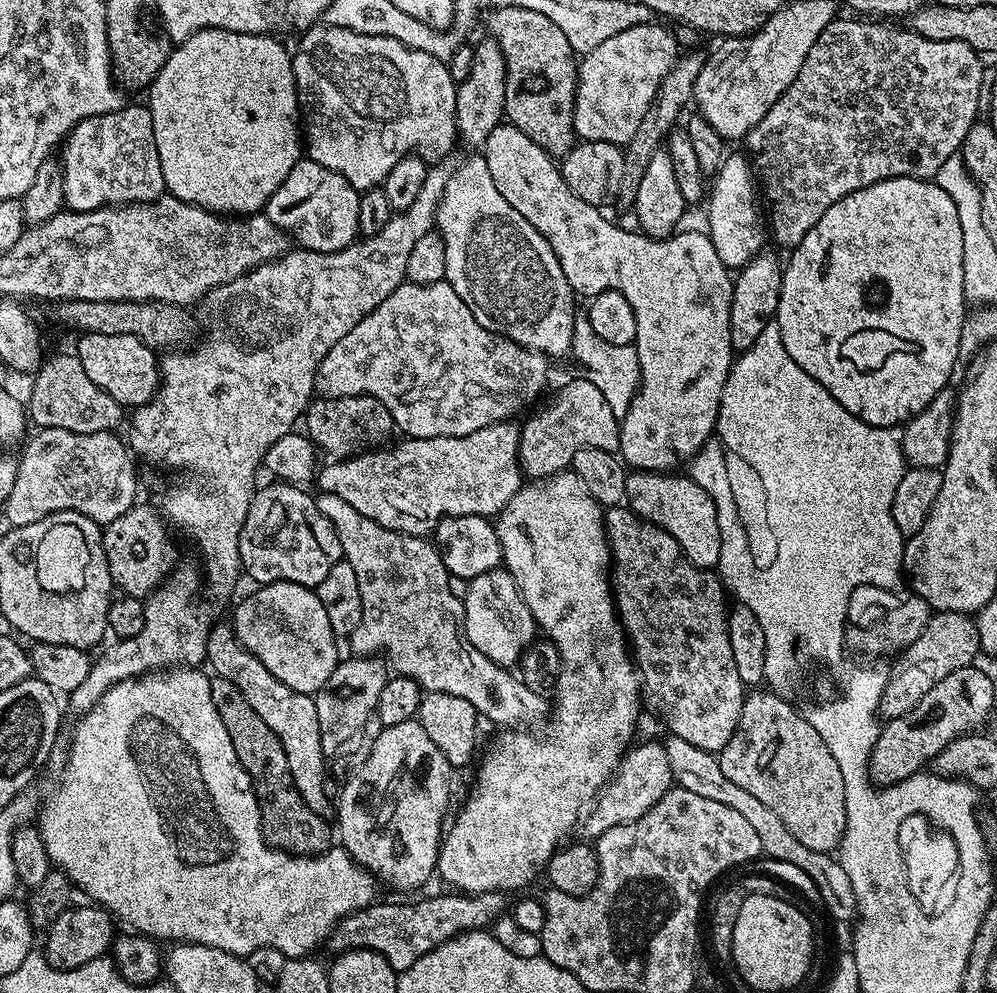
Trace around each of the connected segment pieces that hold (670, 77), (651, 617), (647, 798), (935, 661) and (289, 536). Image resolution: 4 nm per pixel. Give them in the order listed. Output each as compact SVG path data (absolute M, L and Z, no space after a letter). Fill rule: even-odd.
M688 50L677 55L674 66L665 74L658 86L658 94L650 110L646 110L646 118L642 118L642 126L638 126L638 134L634 134L634 138L630 138L630 142L623 145L622 186L616 195L616 200L622 207L631 209L635 205L638 185L642 183L642 174L646 174L646 166L650 166L650 158L654 158L654 154L661 151L662 141L677 127L676 119L679 118L684 104L693 103L694 86L705 59L705 53L700 53L700 50Z
M612 506L605 511L604 531L608 533L608 547L612 550L610 587L616 602L620 623L624 626L626 639L630 645L632 659L640 674L643 707L647 711L649 708L654 715L660 716L661 722L669 728L667 731L671 735L690 742L690 746L698 746L698 750L719 754L726 746L726 742L730 742L730 738L738 726L738 718L742 714L742 706L744 705L744 697L746 695L744 680L740 677L739 666L736 665L736 652L732 649L732 636L728 633L729 597L726 595L724 581L720 579L715 571L707 568L696 568L691 561L685 559L684 552L681 550L678 542L666 530L660 529L648 521L644 521L641 517L636 516L631 508L627 506Z
M663 743L638 744L629 747L624 753L620 765L616 767L616 773L591 805L592 813L588 817L587 815L583 817L582 828L584 824L585 834L592 836L588 838L599 838L614 826L622 826L626 822L634 822L642 818L642 814L646 814L646 810L650 810L650 806L654 806L658 798L662 798L668 789L673 787L667 747Z
M936 612L930 618L928 628L922 630L922 635L912 645L895 657L896 660L888 668L888 685L880 695L880 712L888 720L898 718L926 694L930 694L933 686L938 686L946 674L954 674L954 670L962 670L973 663L977 655L981 655L980 626L979 623L967 612Z
M268 482L265 486L257 487L252 495L250 510L246 514L246 522L240 531L240 567L249 576L256 580L257 585L273 584L274 582L294 582L310 589L315 589L326 573L330 571L343 557L344 551L338 542L338 534L330 522L318 510L315 499L307 496L303 487L283 482Z

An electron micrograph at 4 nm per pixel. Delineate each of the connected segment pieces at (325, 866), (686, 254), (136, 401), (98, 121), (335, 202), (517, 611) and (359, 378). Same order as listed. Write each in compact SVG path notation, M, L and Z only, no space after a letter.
M173 666L159 672L149 672L146 676L137 676L134 680L123 680L110 686L110 690L98 698L95 706L75 721L72 749L64 764L60 789L49 800L43 801L38 813L38 827L46 854L57 869L68 875L79 891L81 888L92 899L89 901L107 908L117 921L125 920L133 933L150 936L157 942L168 940L210 946L241 958L251 957L251 952L259 948L277 948L284 958L311 957L315 953L312 951L323 940L325 943L336 925L351 912L377 903L378 881L343 846L329 847L328 851L318 856L294 856L291 852L282 852L269 845L260 828L260 807L256 801L256 791L252 788L252 779L250 774L246 774L242 762L238 762L234 742L230 742L230 734L226 734L226 725L218 714L218 706L214 706L209 673L200 671L204 670L196 666Z
M502 122L490 130L490 138L482 145L482 155L498 186L498 194L550 242L550 250L566 274L573 293L580 294L587 288L603 290L617 288L626 294L626 302L634 306L634 318L638 322L635 350L640 363L640 387L636 396L628 403L626 414L620 420L619 455L629 469L648 472L671 473L680 463L691 461L704 447L712 429L716 426L722 390L734 363L734 349L730 342L730 302L732 301L731 270L739 270L748 264L765 247L766 224L762 219L762 208L758 203L758 188L754 183L754 169L747 155L725 155L720 169L714 174L708 204L708 236L704 232L677 231L662 240L645 236L639 230L631 232L604 220L599 207L582 202L566 186L557 161L540 148L522 130L513 124Z
M85 332L79 337L80 340L74 348L74 354L82 362L82 367L86 370L86 375L106 390L114 402L123 404L125 409L135 410L140 405L145 404L149 398L156 393L156 385L160 383L160 366L158 356L149 345L143 344L138 338L130 334L98 334L97 332Z
M131 104L116 112L80 120L63 141L64 202L71 211L89 212L109 206L149 204L165 195L152 115L148 107Z
M301 158L286 174L286 182L270 194L266 215L274 226L287 232L301 249L310 252L337 252L350 246L360 230L358 226L358 202L360 193L342 174L318 166L318 162Z
M502 566L468 581L464 599L464 633L474 650L486 654L486 658L506 669L519 665L522 653L537 639L536 619L530 614L530 606L526 606L514 578Z
M405 282L393 290L390 298L386 298L386 302L382 302L374 311L366 314L366 318L362 318L362 322L358 322L358 326L354 326L354 330L350 330L350 334L346 334L346 338L342 338L342 342L334 345L330 354L326 354L326 358L322 358L320 371L316 374L315 391L324 398L373 396L378 398L378 402L382 402L382 406L386 406L386 410L390 410L393 425L399 431L401 428L404 434L411 439L450 438L451 436L474 434L474 430L482 430L491 424L498 424L515 417L512 415L519 408L526 407L543 390L544 383L548 380L548 364L550 364L549 357L543 356L542 353L531 352L529 348L518 346L513 340L507 340L505 336L483 328L478 322L478 318L474 318L474 314L470 314L470 306L466 306L466 302L462 302L462 298L458 298L458 294L454 294L454 290L448 283L409 284Z

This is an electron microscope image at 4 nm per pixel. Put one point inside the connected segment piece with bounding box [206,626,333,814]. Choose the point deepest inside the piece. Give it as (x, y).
(293, 715)

